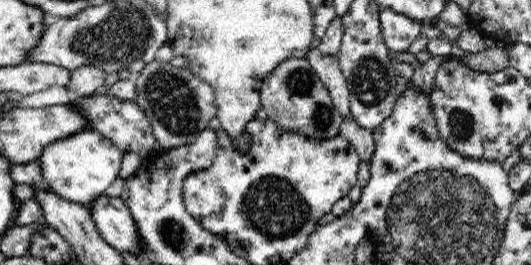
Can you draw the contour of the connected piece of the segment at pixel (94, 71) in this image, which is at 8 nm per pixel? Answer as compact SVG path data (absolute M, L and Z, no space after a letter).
M82 65L72 70L69 83L66 85L68 99L71 102L85 96L99 93L108 73L95 65Z

